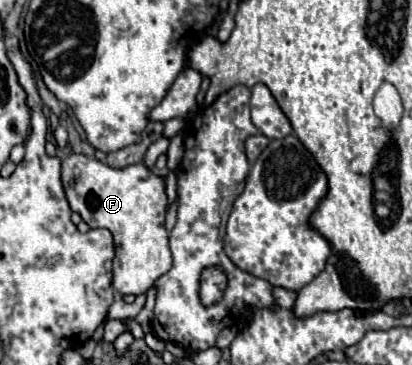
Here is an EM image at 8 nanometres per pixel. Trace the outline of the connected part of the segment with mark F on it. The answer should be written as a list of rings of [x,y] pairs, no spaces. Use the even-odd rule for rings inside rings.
[[[71,154],[63,160],[63,188],[67,202],[73,212],[81,214],[81,218],[91,228],[107,228],[115,238],[115,260],[113,260],[113,288],[121,294],[145,294],[159,276],[163,276],[171,268],[171,252],[167,244],[165,230],[165,212],[167,212],[167,194],[165,194],[165,178],[157,176],[143,162],[127,166],[127,168],[111,168],[105,162],[95,158],[87,158],[83,154]],[[73,170],[81,170],[79,182],[73,182]]]

